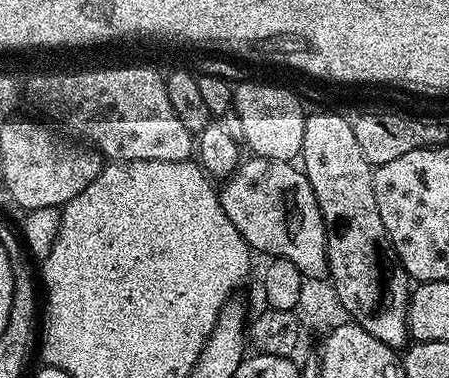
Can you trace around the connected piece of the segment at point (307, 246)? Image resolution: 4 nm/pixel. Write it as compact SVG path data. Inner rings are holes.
M248 156L235 170L230 179L222 182L218 190L219 202L229 215L229 219L237 227L237 231L245 239L245 243L256 254L268 253L268 258L289 259L293 267L302 273L304 278L328 276L327 271L327 228L323 222L323 212L317 205L317 195L313 195L313 187L309 183L302 168L290 161L270 161L264 157Z

